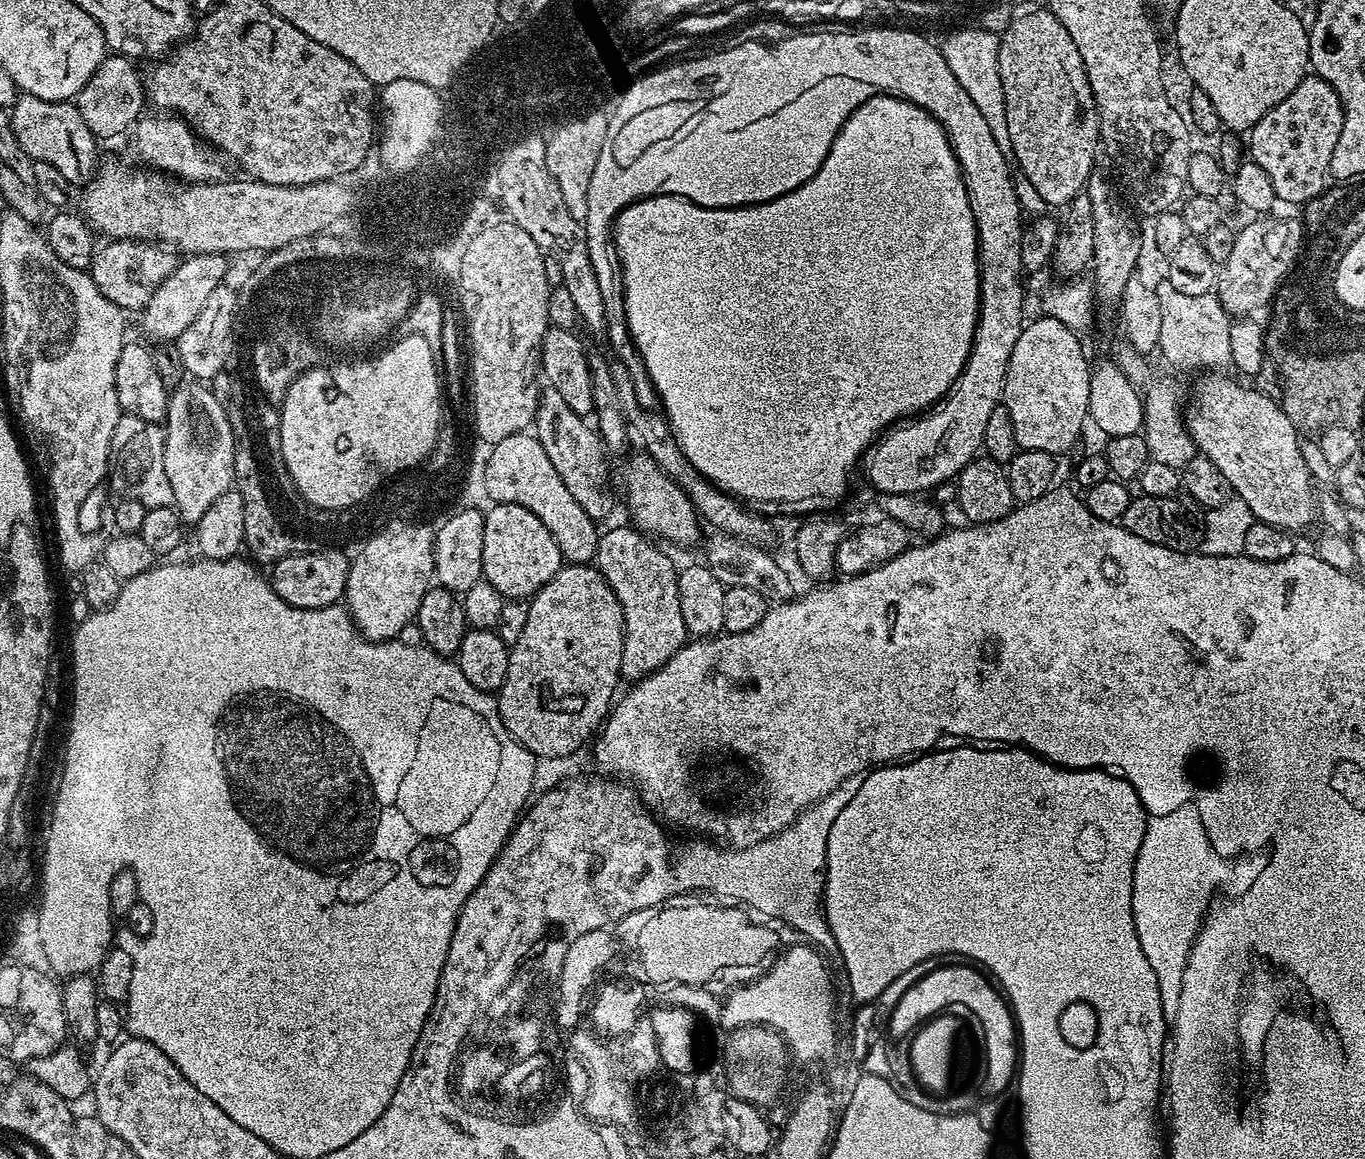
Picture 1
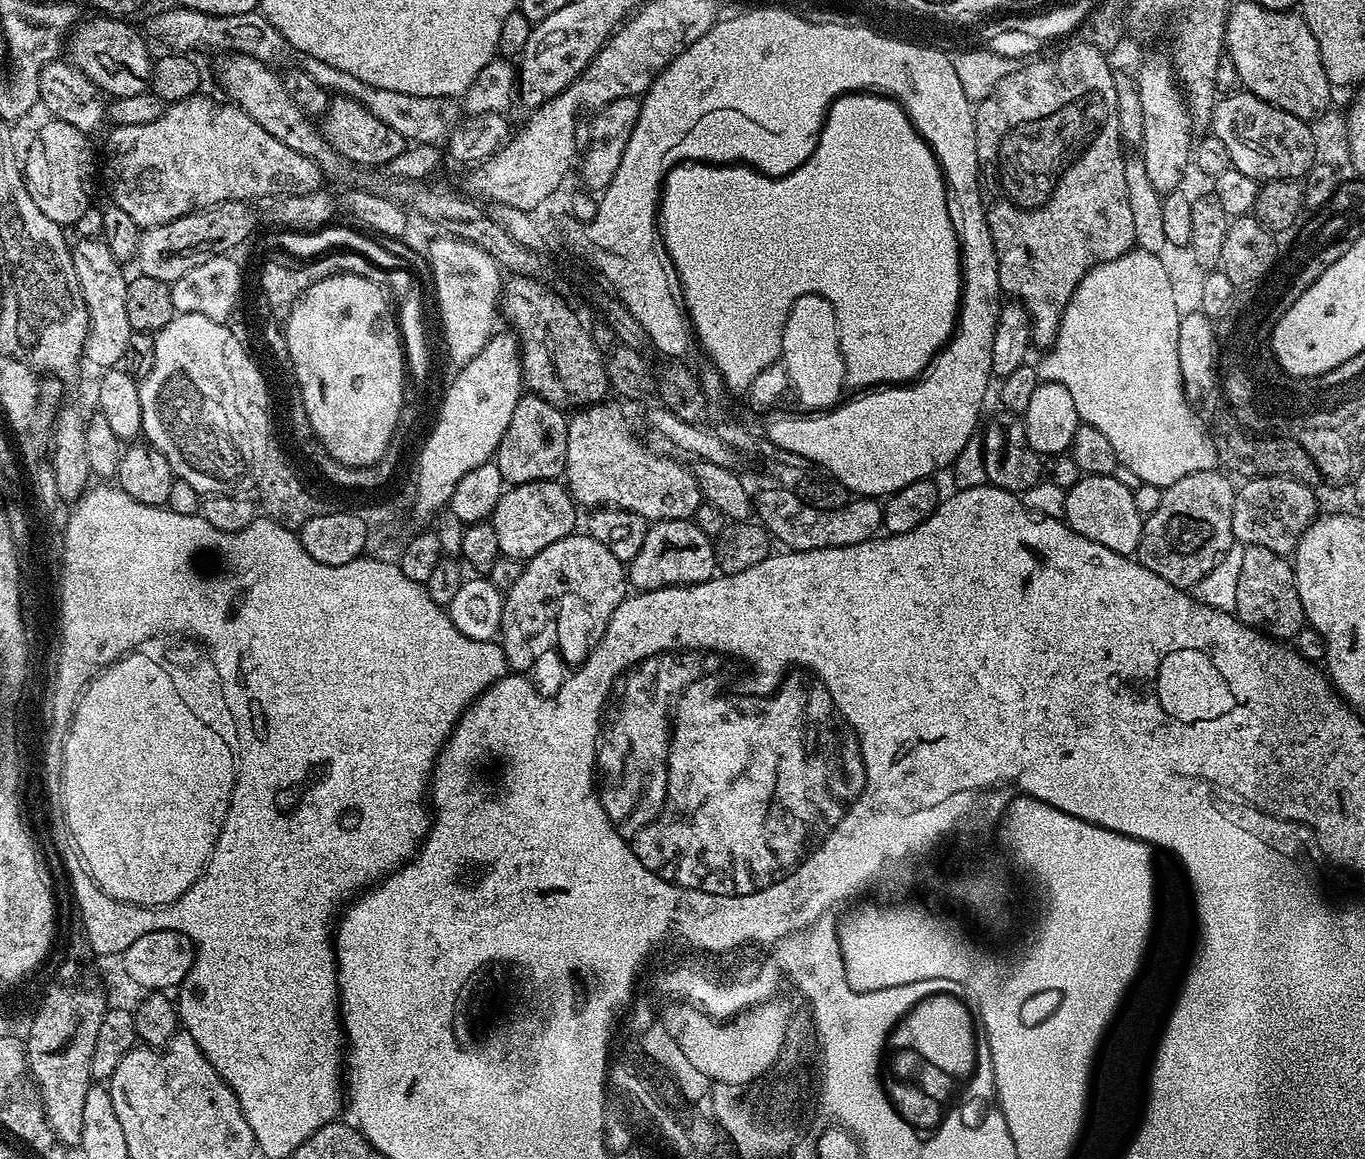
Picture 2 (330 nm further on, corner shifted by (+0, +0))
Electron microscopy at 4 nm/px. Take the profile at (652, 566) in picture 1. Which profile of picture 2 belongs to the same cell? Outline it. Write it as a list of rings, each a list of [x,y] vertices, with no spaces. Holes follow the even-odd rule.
[[[691,519],[657,520],[649,527],[642,550],[627,565],[628,583],[636,592],[701,584],[717,575],[716,545]]]

